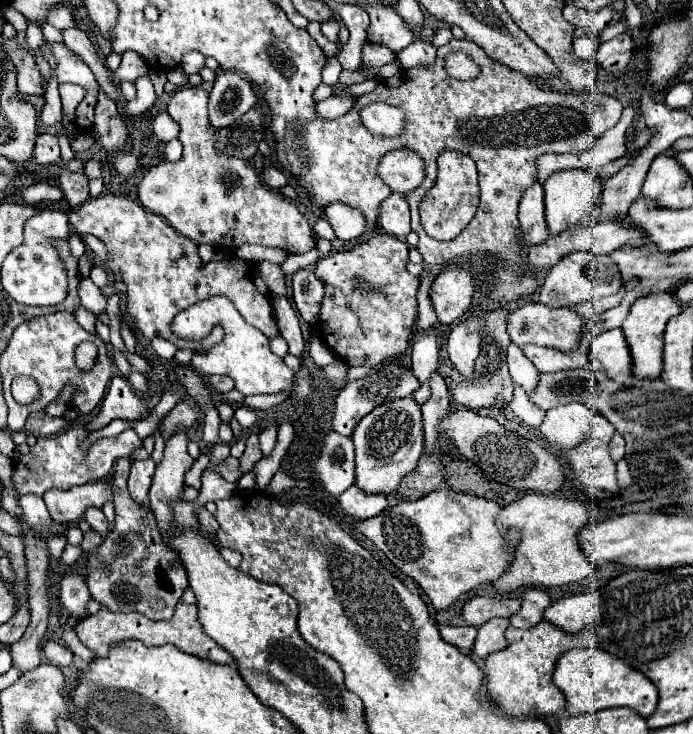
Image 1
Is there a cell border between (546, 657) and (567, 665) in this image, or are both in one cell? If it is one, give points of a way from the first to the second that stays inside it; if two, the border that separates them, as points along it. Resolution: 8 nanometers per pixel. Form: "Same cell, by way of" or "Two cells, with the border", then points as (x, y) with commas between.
Two cells, with the border (565, 714), (567, 708), (566, 697), (563, 697), (562, 691), (553, 681), (557, 661), (562, 657), (562, 654), (570, 650), (599, 647)

